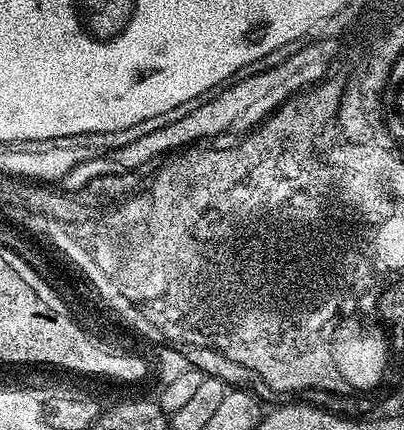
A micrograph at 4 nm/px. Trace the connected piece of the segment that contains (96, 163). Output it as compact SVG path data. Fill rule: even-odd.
M317 38L310 42L299 46L298 51L292 53L292 57L288 57L288 61L280 61L280 65L276 68L257 73L256 77L249 77L232 88L225 89L224 93L217 95L211 102L206 102L200 109L188 113L182 120L172 125L164 125L164 129L156 129L156 133L146 134L137 141L131 141L130 144L124 145L124 149L99 153L85 161L79 161L76 169L68 171L68 191L76 192L84 189L87 180L94 172L108 175L114 173L116 169L119 172L143 170L149 168L147 166L150 159L156 158L157 155L158 159L167 153L213 140L210 139L213 135L226 135L229 131L246 132L246 123L254 123L254 119L258 119L258 115L262 115L266 107L274 107L274 103L278 103L278 99L286 95L286 91L294 91L294 87L306 83L306 79L314 79L314 75L322 75L322 67L326 67L326 59L330 59L331 52L334 51L334 43L325 43Z

